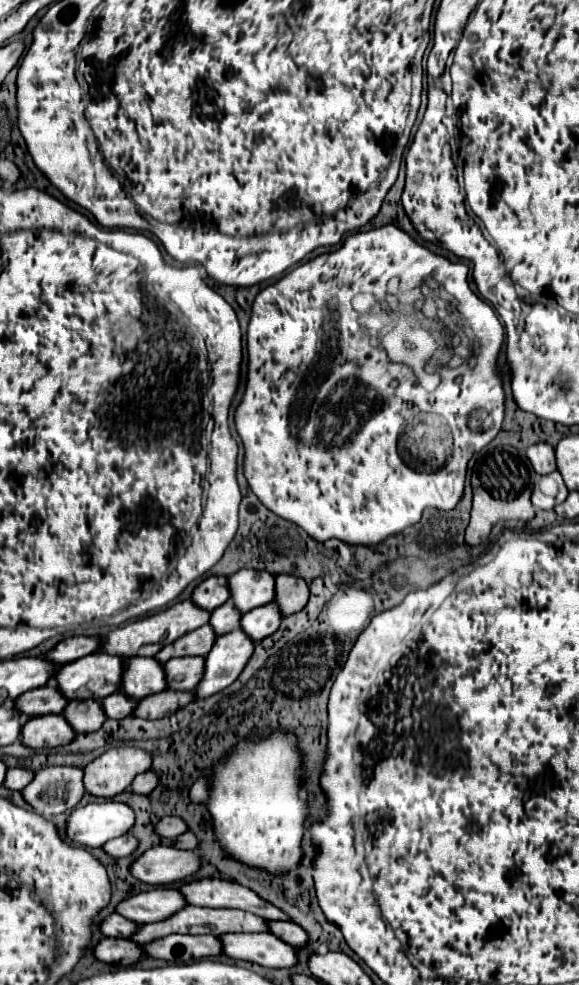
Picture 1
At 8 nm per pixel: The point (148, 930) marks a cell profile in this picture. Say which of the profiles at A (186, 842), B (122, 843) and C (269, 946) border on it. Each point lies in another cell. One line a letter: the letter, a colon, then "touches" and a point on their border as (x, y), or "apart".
A: apart
B: apart
C: touches (241, 932)

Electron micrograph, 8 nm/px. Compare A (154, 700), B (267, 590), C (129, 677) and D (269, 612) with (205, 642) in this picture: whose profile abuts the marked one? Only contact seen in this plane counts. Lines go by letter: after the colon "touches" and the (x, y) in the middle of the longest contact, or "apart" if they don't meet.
A: apart
B: apart
C: touches (158, 661)
D: apart

